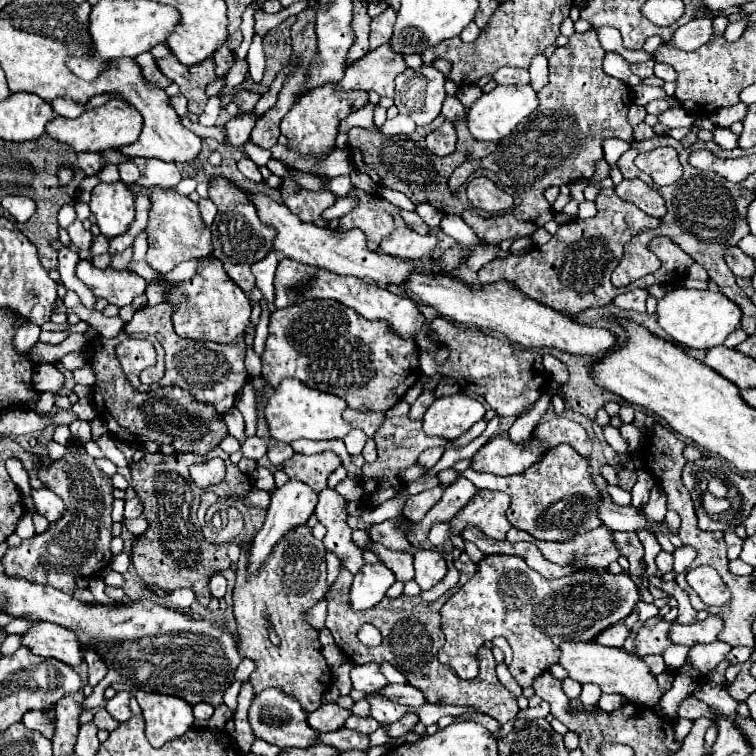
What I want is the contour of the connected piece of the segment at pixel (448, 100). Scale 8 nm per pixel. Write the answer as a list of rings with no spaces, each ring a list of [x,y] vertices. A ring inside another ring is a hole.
[[[445,96],[445,102],[443,102],[443,116],[447,118],[449,124],[465,116],[465,108],[463,108],[463,104],[461,104],[461,100],[459,100],[457,96]]]

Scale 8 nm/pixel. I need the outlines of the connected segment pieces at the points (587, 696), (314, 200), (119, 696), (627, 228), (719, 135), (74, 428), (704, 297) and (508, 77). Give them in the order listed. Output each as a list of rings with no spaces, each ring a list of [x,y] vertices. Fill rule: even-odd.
[[[585,684],[583,686],[583,692],[579,696],[579,700],[585,704],[585,706],[595,706],[601,698],[601,690],[595,686],[595,684]]]
[[[283,178],[281,194],[285,206],[303,222],[321,222],[323,212],[337,200],[331,192],[309,192],[291,178]]]
[[[127,690],[117,692],[111,700],[107,700],[107,712],[109,712],[115,720],[119,720],[119,722],[129,720],[129,718],[131,718],[129,700],[131,700],[131,692],[127,692]]]
[[[603,188],[595,200],[597,214],[587,220],[571,220],[559,228],[559,232],[543,246],[531,246],[525,254],[507,258],[497,258],[479,270],[479,282],[497,282],[497,280],[513,280],[521,292],[527,296],[553,306],[555,310],[565,310],[569,314],[579,314],[587,308],[601,308],[613,302],[613,298],[621,292],[641,288],[647,290],[649,282],[635,282],[631,286],[615,288],[611,284],[611,272],[619,264],[623,256],[623,244],[637,236],[643,230],[657,228],[661,222],[625,202],[615,194],[615,188]]]
[[[715,128],[715,132],[713,132],[713,140],[721,146],[721,148],[727,148],[727,150],[731,150],[731,148],[737,148],[737,136],[733,134],[733,132],[729,132],[727,128]]]
[[[75,420],[75,422],[69,424],[69,428],[71,428],[71,434],[73,434],[75,440],[79,440],[79,442],[91,442],[91,440],[93,440],[93,436],[91,436],[91,428],[89,428],[87,422],[83,422],[83,420]]]
[[[677,288],[665,294],[657,304],[657,320],[661,328],[679,344],[695,350],[709,350],[727,340],[741,324],[741,308],[721,292]]]
[[[499,68],[493,80],[497,84],[529,84],[529,72],[521,68]]]

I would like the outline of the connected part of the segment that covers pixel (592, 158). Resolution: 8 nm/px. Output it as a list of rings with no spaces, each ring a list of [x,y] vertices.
[[[595,30],[573,34],[569,42],[553,52],[549,58],[549,84],[539,90],[541,106],[503,138],[497,146],[497,154],[489,154],[483,160],[469,160],[457,166],[449,178],[449,188],[457,190],[475,168],[493,170],[503,186],[511,186],[521,196],[521,206],[511,214],[481,218],[473,212],[463,212],[463,220],[475,228],[477,236],[487,242],[503,242],[515,236],[531,236],[539,226],[553,218],[553,208],[543,206],[543,192],[549,186],[569,184],[573,180],[591,180],[595,164],[603,158],[603,140],[619,138],[633,142],[633,128],[627,124],[627,112],[633,104],[629,86],[613,76],[607,76],[601,68],[605,50]]]

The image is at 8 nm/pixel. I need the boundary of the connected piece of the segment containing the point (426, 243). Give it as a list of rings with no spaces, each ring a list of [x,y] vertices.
[[[403,226],[381,240],[379,252],[389,254],[389,256],[397,256],[397,258],[405,258],[405,260],[421,260],[425,256],[435,254],[437,242],[439,240],[435,234],[421,236],[415,230]]]

